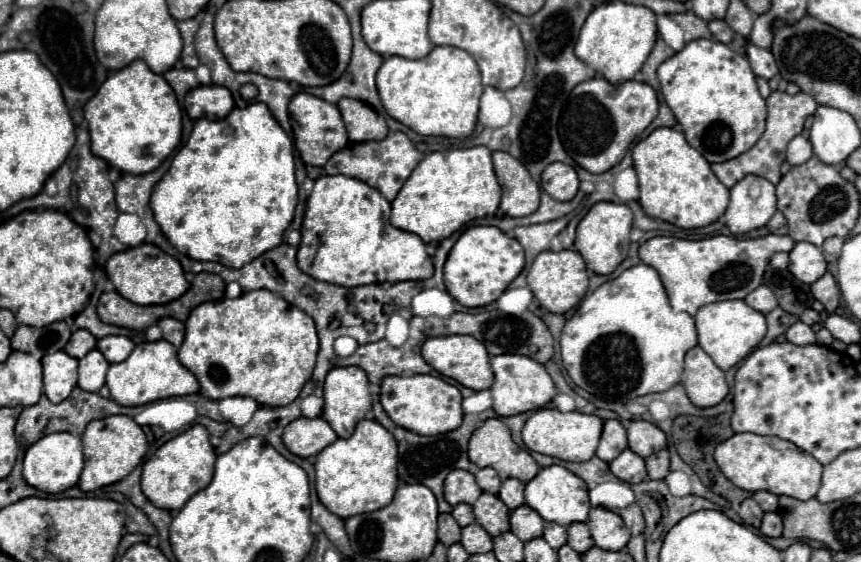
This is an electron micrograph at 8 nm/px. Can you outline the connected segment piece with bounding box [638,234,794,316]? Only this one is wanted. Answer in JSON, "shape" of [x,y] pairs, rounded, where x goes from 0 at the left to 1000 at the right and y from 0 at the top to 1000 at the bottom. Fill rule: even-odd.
{"shape":[[[762,420],[742,440],[743,470],[757,473],[774,512],[778,544],[785,555],[806,562],[811,548],[836,537],[866,530],[885,505],[887,480],[899,448],[918,448],[922,427],[918,420],[885,420],[878,427],[859,427],[852,420],[827,420],[818,427],[792,427],[780,420]]]}

